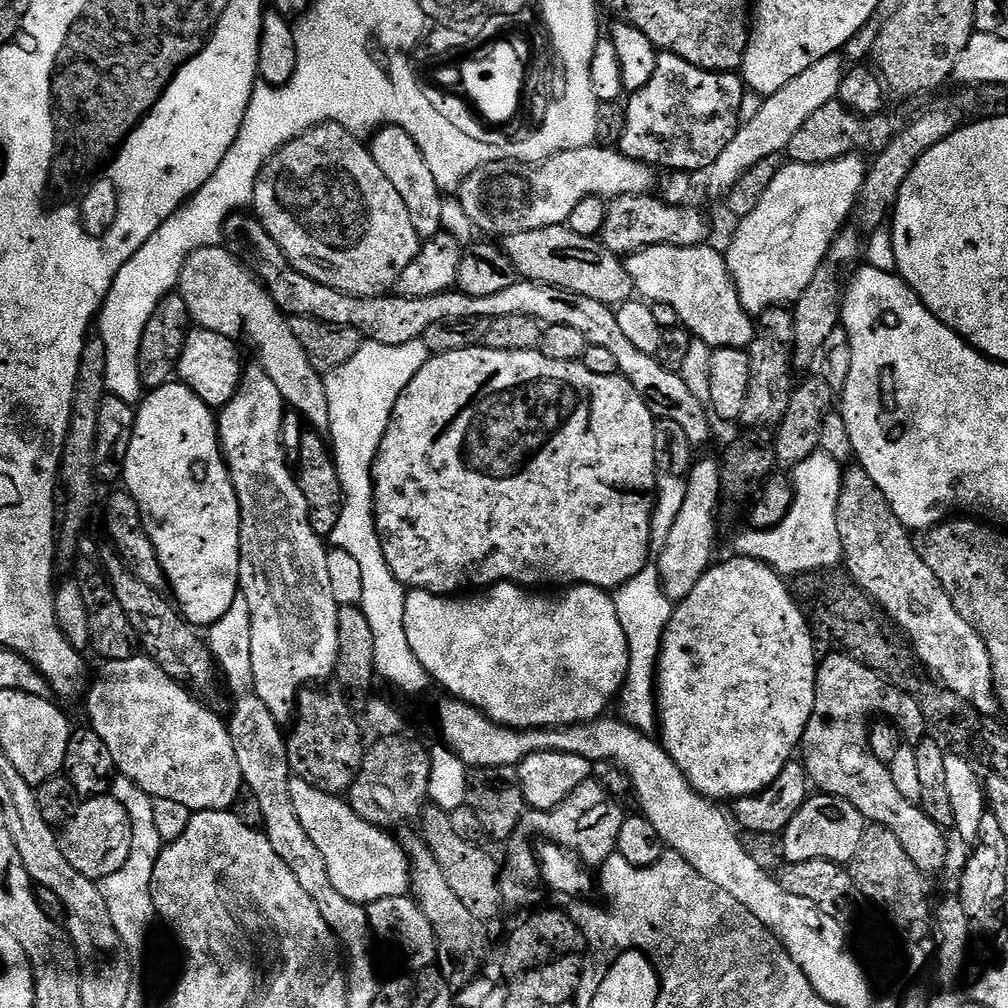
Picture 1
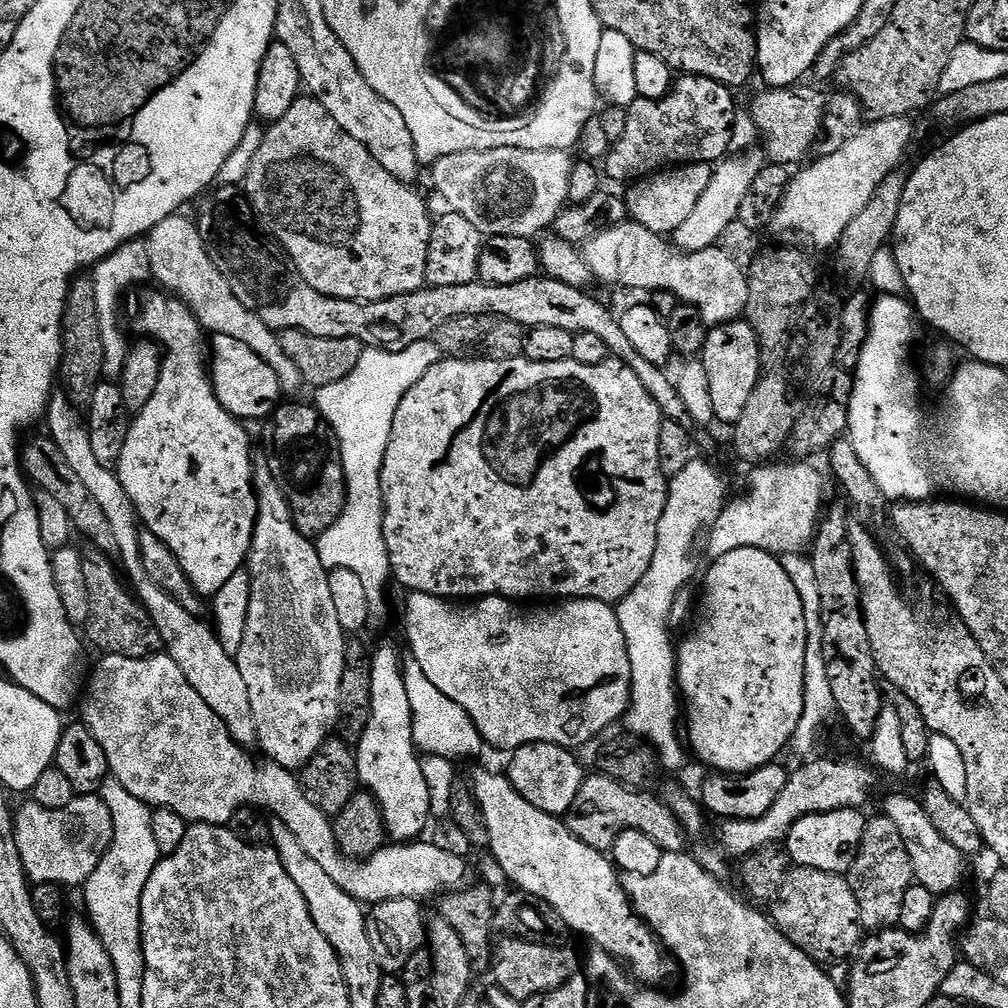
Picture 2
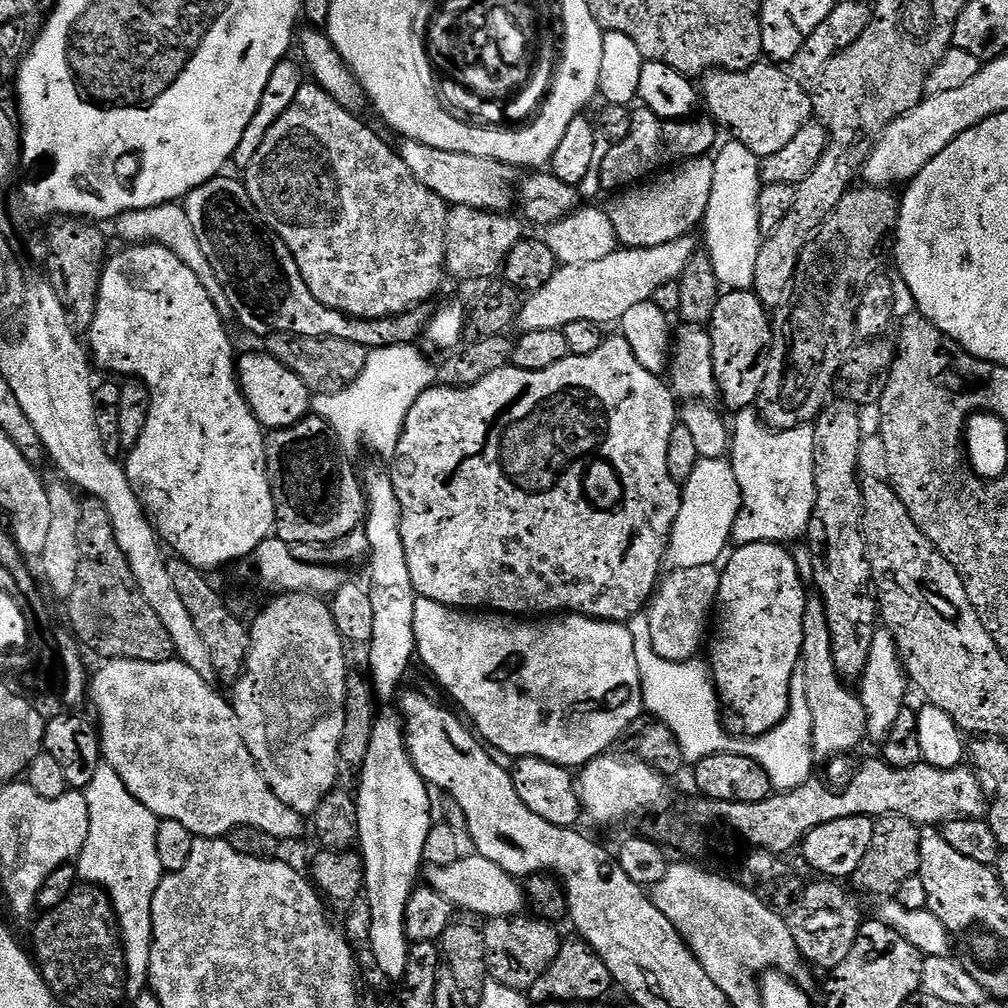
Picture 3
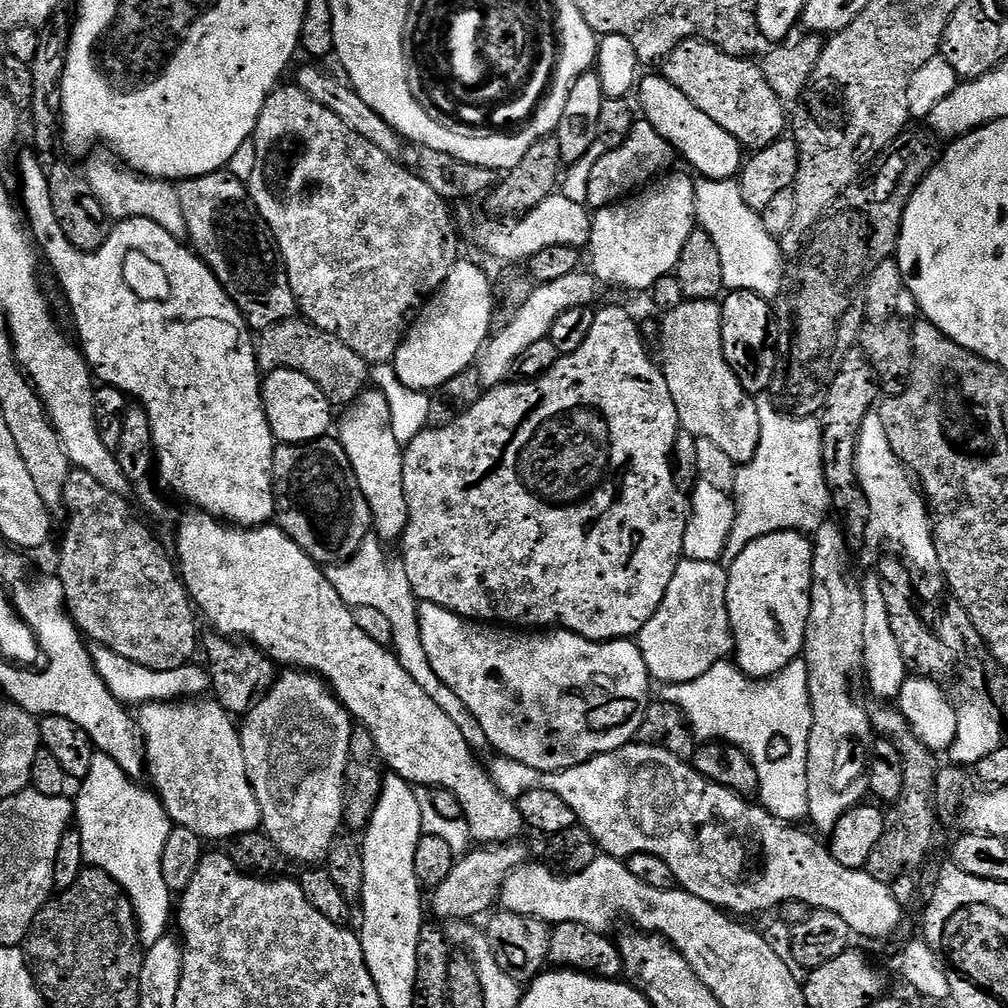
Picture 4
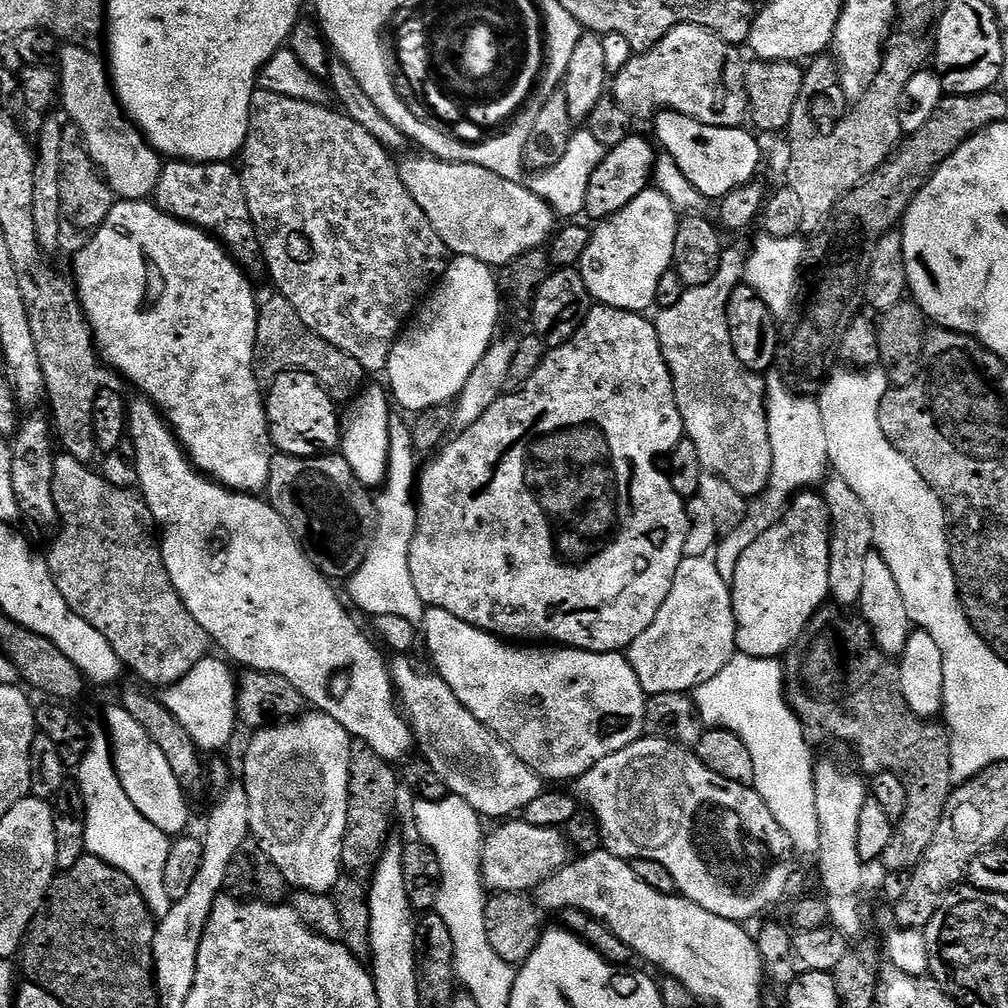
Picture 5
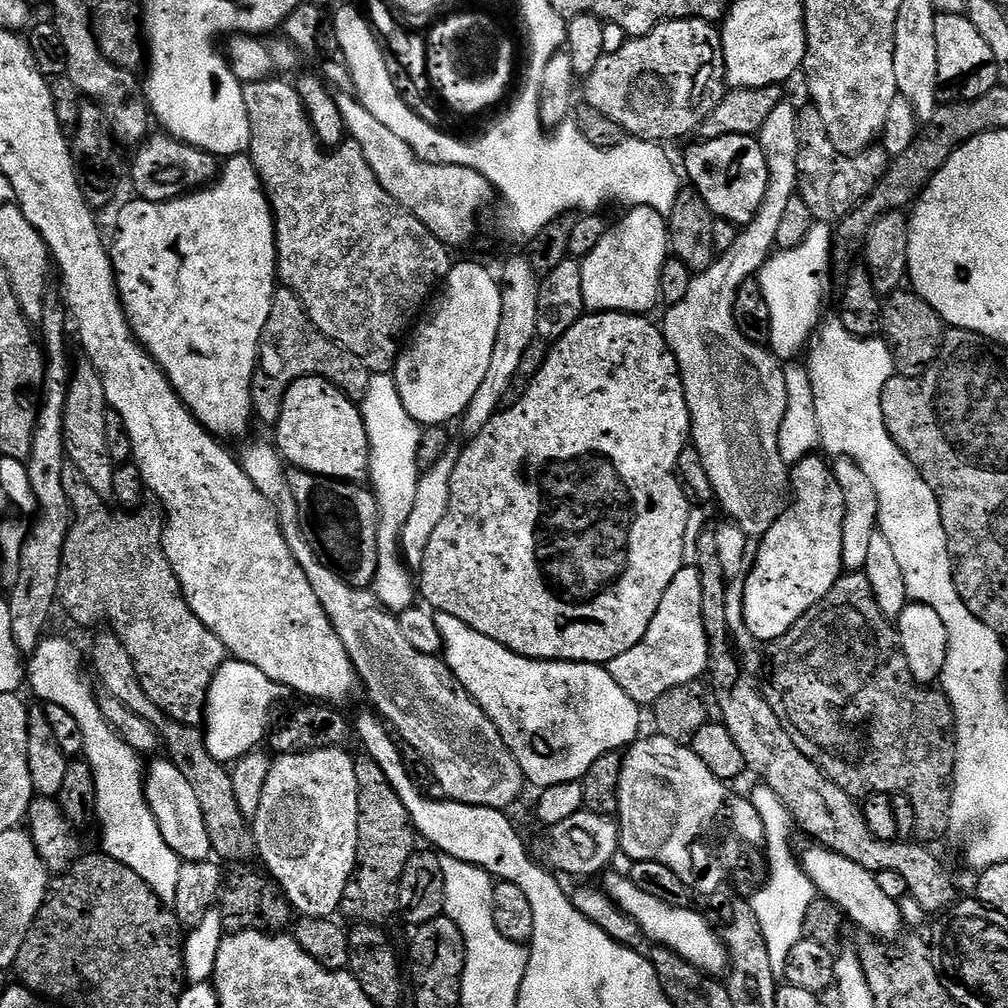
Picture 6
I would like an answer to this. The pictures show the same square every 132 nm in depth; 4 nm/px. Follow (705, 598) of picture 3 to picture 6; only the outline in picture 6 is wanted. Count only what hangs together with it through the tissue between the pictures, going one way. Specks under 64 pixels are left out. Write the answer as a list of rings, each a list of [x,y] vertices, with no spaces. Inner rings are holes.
[[[685,566],[666,586],[662,602],[658,602],[658,610],[638,646],[626,650],[606,667],[614,682],[636,704],[651,706],[666,690],[699,681],[700,675],[707,673],[709,659],[708,635],[702,622],[702,578],[695,566]]]

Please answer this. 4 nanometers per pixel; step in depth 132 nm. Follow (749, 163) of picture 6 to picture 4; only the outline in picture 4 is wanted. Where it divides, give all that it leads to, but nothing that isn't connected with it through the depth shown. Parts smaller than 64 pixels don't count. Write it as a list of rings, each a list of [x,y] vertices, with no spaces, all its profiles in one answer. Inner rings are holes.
[[[664,75],[644,78],[645,76],[638,84],[639,111],[643,119],[654,126],[654,130],[658,130],[658,134],[662,134],[666,142],[672,144],[682,160],[684,156],[689,169],[697,168],[703,179],[733,179],[742,167],[742,145],[729,132],[722,130],[722,126],[718,126],[718,122],[714,122],[710,114],[702,114],[702,110],[698,110],[698,106],[694,106],[694,102],[690,102],[690,98],[686,98],[686,94],[682,94],[682,90],[678,90],[678,86],[674,86],[674,82],[670,82]]]

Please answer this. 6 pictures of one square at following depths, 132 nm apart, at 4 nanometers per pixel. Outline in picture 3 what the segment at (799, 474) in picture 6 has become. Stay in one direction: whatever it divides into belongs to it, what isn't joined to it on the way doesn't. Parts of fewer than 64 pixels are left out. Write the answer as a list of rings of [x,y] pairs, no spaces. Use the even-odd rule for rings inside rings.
[[[741,544],[735,551],[727,557],[728,565],[723,565],[720,573],[714,609],[714,635],[710,640],[712,653],[709,654],[707,663],[710,665],[710,675],[712,683],[716,685],[717,696],[748,723],[752,736],[763,736],[783,722],[788,714],[792,682],[802,660],[802,622],[808,596],[804,592],[806,584],[800,580],[798,566],[785,545]]]

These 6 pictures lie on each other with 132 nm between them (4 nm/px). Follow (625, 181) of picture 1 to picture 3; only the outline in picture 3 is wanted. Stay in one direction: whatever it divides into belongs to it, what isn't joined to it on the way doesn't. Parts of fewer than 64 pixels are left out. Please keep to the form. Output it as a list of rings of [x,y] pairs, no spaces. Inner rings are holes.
[[[401,139],[398,151],[402,162],[438,198],[442,198],[449,206],[470,206],[483,212],[511,213],[512,208],[512,183],[518,176],[517,169],[511,164],[503,164],[490,158],[482,158],[474,154],[461,152],[443,152],[434,150],[434,146],[426,146],[422,142]]]

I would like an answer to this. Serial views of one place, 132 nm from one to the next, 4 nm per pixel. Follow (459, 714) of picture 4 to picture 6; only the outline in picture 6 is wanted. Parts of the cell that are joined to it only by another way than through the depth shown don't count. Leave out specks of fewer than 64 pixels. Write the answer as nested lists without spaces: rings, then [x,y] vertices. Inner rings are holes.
[[[377,372],[372,375],[370,386],[366,386],[366,394],[359,409],[364,415],[368,435],[370,488],[380,509],[374,595],[380,599],[380,603],[387,611],[399,614],[403,608],[409,608],[414,603],[414,580],[413,577],[412,580],[408,577],[409,569],[398,555],[398,549],[401,526],[404,524],[405,515],[412,509],[413,498],[416,496],[416,481],[422,475],[422,469],[416,465],[422,428],[414,418],[410,418],[406,406],[402,406],[396,377],[388,372]]]

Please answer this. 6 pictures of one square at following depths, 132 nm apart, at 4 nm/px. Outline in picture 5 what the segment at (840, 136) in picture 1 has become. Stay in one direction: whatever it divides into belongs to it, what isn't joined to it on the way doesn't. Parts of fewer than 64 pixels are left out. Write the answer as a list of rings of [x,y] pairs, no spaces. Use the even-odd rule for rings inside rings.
[[[680,24],[674,30],[670,30],[663,38],[650,50],[633,54],[626,66],[621,68],[620,72],[614,76],[610,84],[611,95],[622,106],[622,110],[626,110],[634,118],[640,116],[648,116],[648,118],[655,117],[656,113],[665,110],[670,112],[677,112],[678,114],[686,114],[690,118],[694,118],[698,122],[702,122],[706,126],[718,126],[719,128],[738,128],[741,127],[749,119],[750,113],[748,111],[748,91],[744,85],[744,69],[746,67],[745,61],[740,61],[739,47],[728,44],[722,37],[716,36],[710,30],[706,30],[697,24]]]

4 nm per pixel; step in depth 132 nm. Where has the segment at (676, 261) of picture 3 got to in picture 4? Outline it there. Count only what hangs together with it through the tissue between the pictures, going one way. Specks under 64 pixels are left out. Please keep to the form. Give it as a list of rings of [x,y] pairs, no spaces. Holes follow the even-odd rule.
[[[588,270],[566,274],[566,278],[557,278],[555,282],[536,284],[530,299],[526,301],[526,306],[522,306],[521,312],[514,317],[514,322],[510,322],[510,326],[500,328],[484,345],[474,368],[480,376],[480,385],[487,390],[505,383],[513,375],[518,354],[522,354],[522,350],[526,350],[534,342],[548,339],[550,326],[558,318],[558,314],[566,314],[566,310],[571,308],[595,305],[596,295],[600,291],[602,291],[600,281]]]

